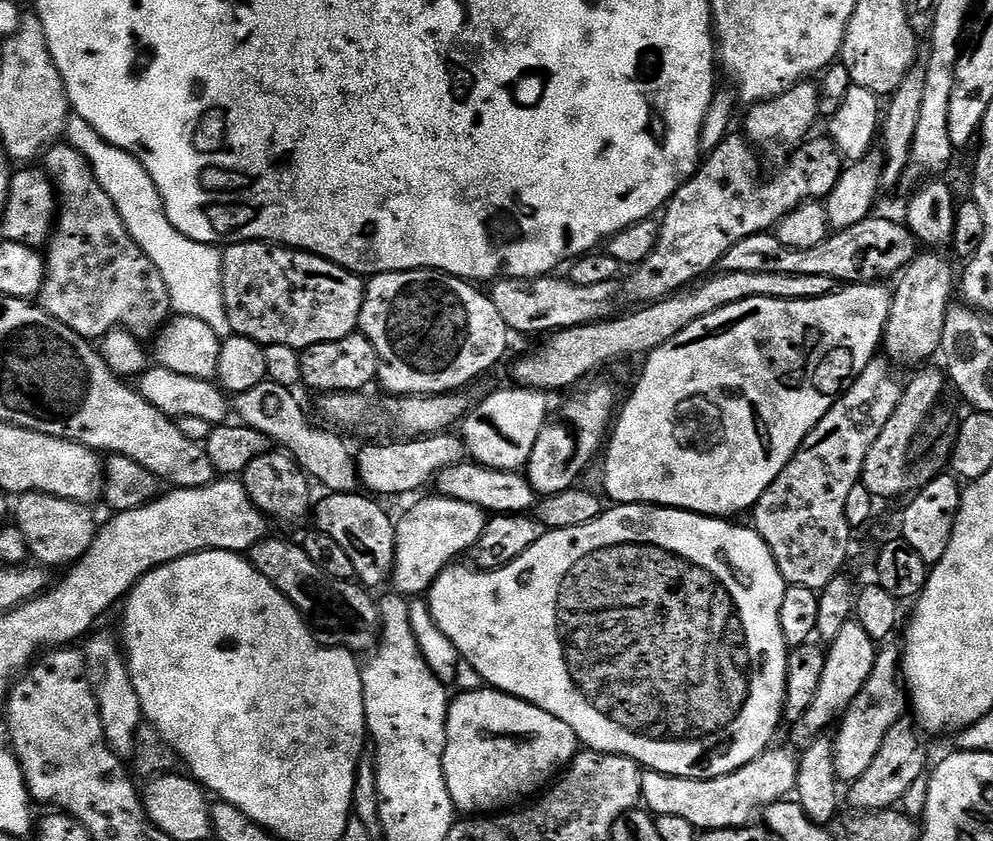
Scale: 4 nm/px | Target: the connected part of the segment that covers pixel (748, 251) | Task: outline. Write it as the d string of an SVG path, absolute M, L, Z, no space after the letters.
M879 214L858 222L849 228L833 231L818 246L810 246L810 250L794 250L790 246L782 246L782 242L774 234L759 232L750 238L742 238L720 259L719 267L726 272L742 274L794 274L795 276L817 276L830 278L841 285L874 284L887 281L887 276L899 277L909 262L918 255L918 241L903 223L895 224L892 220L883 220Z

